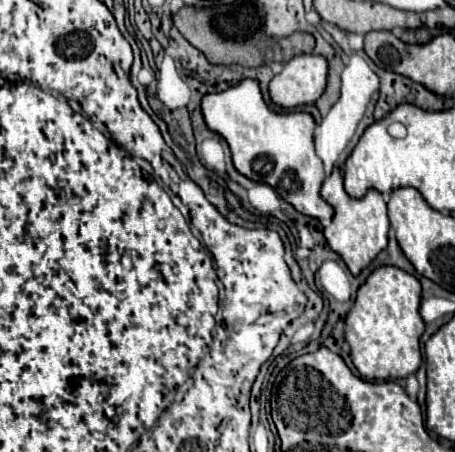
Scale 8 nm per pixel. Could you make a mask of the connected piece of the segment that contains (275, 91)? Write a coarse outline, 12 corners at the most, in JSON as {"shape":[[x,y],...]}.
{"shape":[[297,55],[269,83],[283,109],[315,103],[327,85],[321,55]]}

